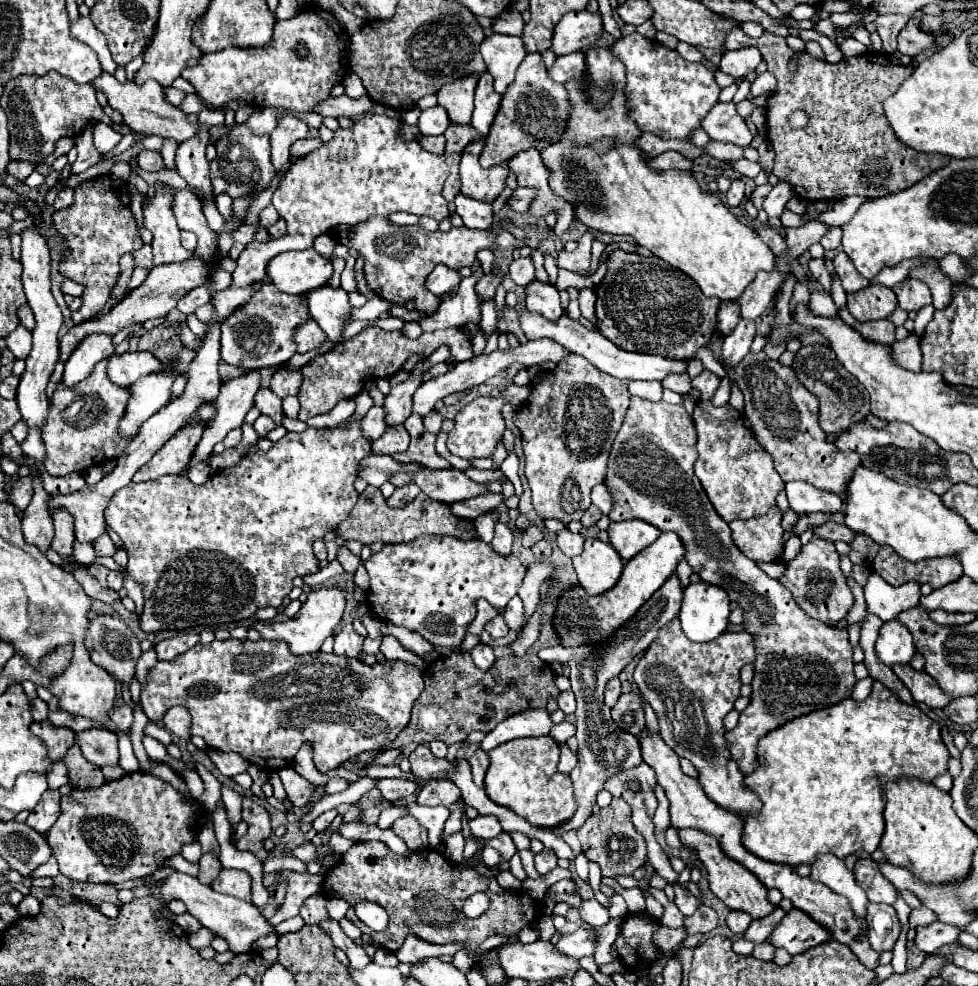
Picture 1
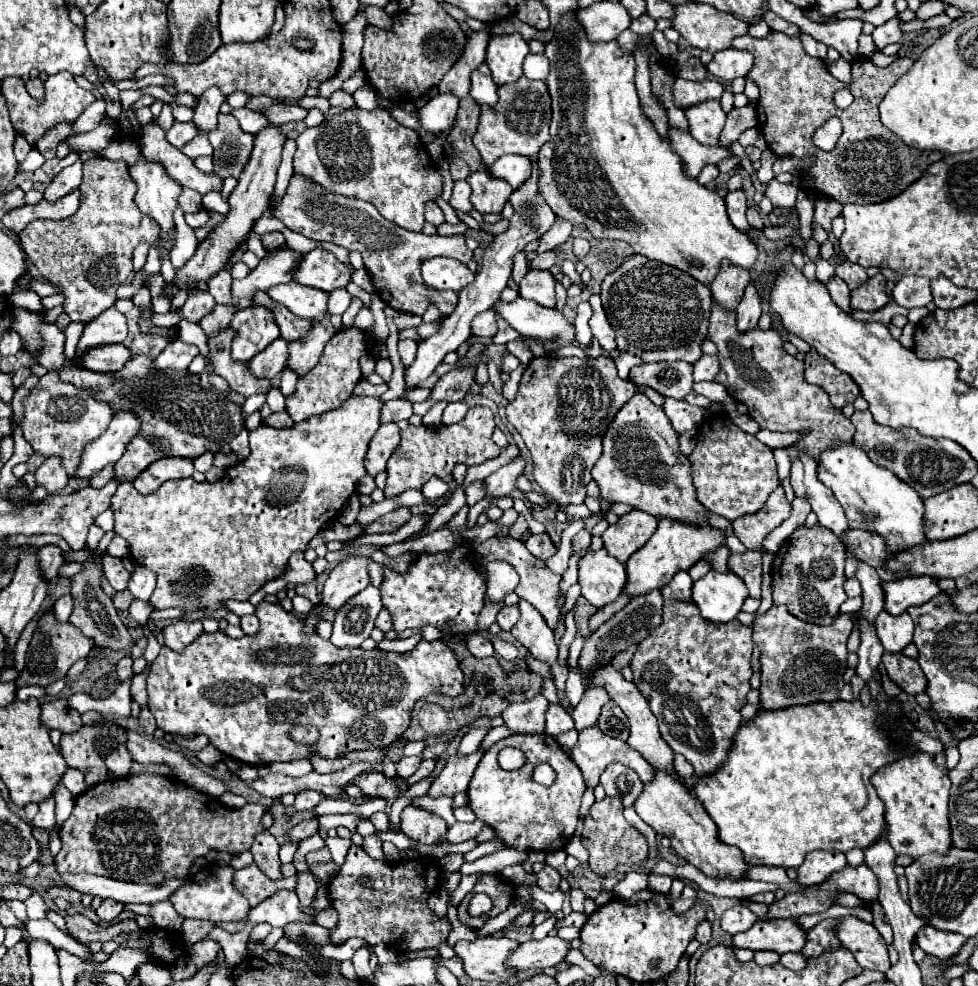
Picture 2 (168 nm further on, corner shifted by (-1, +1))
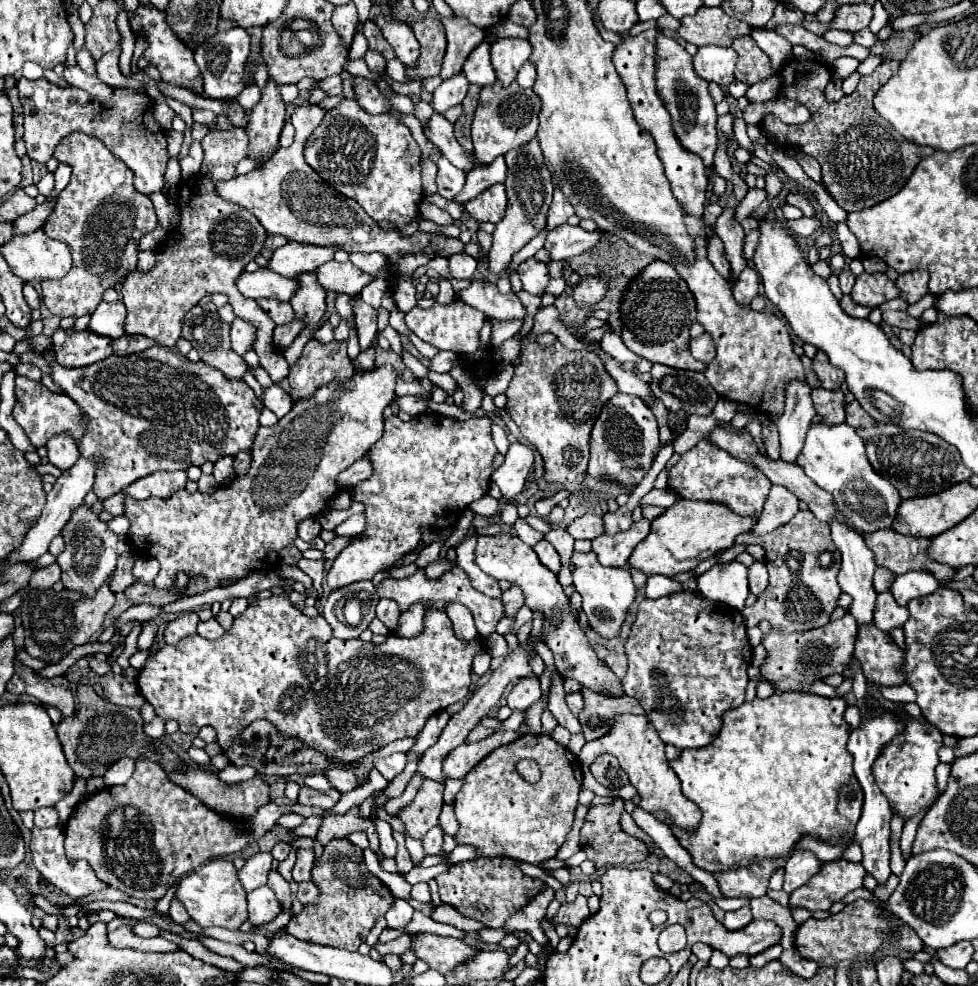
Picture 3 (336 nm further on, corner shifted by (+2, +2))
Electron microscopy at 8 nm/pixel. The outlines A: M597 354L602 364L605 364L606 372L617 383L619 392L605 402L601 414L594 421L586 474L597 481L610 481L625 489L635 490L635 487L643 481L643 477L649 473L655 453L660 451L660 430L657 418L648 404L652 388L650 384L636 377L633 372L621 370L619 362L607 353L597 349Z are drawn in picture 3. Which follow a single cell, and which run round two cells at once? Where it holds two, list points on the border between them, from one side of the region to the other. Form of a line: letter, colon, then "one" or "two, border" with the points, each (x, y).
A: two, border (619, 392), (638, 395), (647, 402)

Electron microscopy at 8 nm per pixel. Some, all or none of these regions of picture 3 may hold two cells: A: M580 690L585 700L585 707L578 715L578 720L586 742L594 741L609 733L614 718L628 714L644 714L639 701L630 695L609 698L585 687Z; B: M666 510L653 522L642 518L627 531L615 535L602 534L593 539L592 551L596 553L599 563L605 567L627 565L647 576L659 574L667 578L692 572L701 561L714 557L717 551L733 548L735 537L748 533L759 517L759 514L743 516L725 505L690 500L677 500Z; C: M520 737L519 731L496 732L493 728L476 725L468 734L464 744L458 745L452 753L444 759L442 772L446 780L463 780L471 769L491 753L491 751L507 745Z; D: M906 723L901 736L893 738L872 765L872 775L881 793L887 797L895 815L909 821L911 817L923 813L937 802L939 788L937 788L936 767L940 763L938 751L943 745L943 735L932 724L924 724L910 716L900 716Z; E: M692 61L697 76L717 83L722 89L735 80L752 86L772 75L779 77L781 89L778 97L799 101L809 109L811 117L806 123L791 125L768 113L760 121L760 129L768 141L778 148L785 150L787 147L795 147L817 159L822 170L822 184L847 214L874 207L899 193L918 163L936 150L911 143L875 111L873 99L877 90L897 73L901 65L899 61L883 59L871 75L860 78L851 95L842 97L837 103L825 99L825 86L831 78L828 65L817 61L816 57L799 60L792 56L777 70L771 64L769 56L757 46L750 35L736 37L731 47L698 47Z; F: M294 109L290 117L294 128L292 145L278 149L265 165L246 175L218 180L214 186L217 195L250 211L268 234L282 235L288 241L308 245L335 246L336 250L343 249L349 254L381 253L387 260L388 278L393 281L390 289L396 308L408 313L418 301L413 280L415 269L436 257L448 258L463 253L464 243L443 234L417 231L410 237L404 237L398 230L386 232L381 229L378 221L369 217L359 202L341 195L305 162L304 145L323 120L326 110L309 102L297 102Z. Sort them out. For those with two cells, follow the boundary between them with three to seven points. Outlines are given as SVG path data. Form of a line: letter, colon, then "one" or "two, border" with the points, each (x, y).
A: one
B: two, border (651, 522), (648, 533), (628, 556), (627, 564)
C: two, border (495, 732), (474, 742), (464, 743)
D: one
E: two, border (732, 46), (737, 54), (733, 72), (733, 76), (736, 79)
F: one

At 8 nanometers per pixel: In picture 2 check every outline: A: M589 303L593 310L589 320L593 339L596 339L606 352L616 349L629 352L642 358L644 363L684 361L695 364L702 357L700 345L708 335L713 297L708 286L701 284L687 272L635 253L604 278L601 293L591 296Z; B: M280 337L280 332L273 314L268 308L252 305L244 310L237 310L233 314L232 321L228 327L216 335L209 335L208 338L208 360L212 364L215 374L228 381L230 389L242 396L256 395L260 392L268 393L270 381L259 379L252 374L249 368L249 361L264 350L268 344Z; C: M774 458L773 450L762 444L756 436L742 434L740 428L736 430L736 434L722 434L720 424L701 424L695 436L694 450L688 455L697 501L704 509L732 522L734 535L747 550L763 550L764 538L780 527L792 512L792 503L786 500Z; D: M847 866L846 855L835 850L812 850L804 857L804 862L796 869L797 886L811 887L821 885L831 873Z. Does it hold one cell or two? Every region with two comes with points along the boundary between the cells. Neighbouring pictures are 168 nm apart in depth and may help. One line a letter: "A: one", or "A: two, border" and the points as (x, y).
A: two, border (599, 295), (607, 322), (614, 332), (614, 341), (617, 348)
B: two, border (229, 324), (235, 332), (231, 342), (230, 356), (238, 361), (248, 362)
C: two, border (780, 485), (769, 494), (762, 507), (753, 513), (741, 515), (732, 522)
D: one

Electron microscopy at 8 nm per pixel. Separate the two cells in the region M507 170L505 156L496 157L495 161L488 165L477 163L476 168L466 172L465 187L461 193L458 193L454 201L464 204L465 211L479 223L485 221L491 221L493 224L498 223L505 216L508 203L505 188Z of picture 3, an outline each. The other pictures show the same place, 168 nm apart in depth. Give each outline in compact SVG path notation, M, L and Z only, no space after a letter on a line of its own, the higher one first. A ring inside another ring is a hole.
M505 156L496 157L488 165L476 164L476 168L466 172L466 183L461 193L454 201L465 204L467 201L480 196L489 187L496 184L505 184L507 178L507 165Z
M496 184L480 193L480 196L467 201L464 208L479 223L491 221L496 224L505 216L507 203L505 184Z

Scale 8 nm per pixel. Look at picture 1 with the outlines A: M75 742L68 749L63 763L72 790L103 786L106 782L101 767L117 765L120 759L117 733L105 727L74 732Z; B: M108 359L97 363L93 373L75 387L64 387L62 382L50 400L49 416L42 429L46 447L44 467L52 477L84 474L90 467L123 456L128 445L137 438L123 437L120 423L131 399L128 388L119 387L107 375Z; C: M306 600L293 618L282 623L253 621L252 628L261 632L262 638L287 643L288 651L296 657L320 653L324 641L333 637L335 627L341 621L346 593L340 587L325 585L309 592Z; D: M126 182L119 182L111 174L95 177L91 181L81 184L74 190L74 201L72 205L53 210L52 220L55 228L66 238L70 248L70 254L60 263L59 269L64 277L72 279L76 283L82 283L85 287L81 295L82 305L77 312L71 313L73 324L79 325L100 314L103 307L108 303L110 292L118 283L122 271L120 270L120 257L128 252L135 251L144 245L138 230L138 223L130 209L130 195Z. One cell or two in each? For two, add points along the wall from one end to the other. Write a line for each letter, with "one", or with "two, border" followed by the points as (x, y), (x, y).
A: two, border (76, 741), (82, 755), (100, 768)
B: one
C: one
D: one

